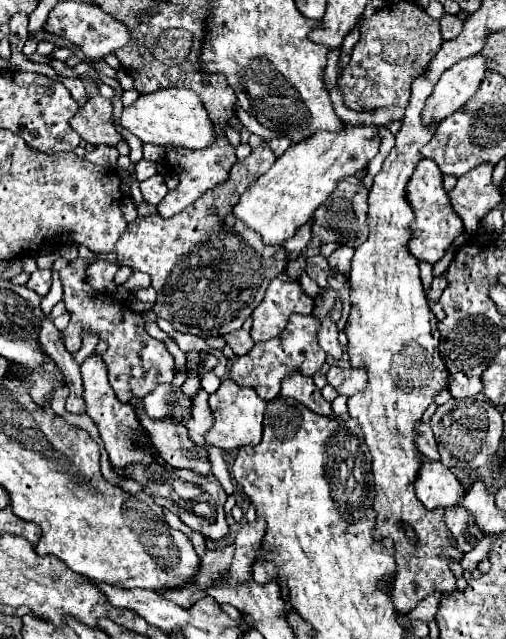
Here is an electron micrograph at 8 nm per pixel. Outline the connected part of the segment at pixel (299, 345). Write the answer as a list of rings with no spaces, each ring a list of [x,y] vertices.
[[[291,315],[285,331],[279,337],[273,337],[265,343],[255,343],[255,347],[247,353],[241,355],[233,361],[229,377],[241,385],[241,387],[251,387],[259,393],[263,399],[275,399],[279,389],[281,389],[281,379],[291,375],[293,371],[303,371],[305,375],[313,375],[315,371],[321,369],[325,363],[325,351],[317,343],[317,333],[319,333],[319,321],[313,315]]]

